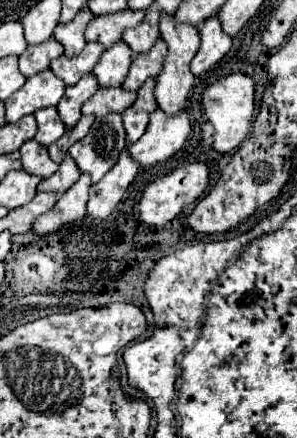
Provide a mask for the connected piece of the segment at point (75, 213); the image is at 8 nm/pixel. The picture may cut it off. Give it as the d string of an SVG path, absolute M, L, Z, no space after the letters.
M81 174L75 186L63 192L61 198L55 202L55 206L33 224L33 232L37 236L49 236L59 232L63 226L81 220L85 216L85 206L89 200L89 186L91 178L87 174Z

